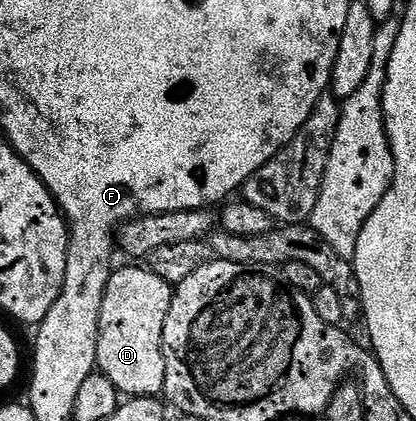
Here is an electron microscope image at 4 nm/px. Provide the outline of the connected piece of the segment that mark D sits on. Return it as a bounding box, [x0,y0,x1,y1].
[97,264,174,398]

